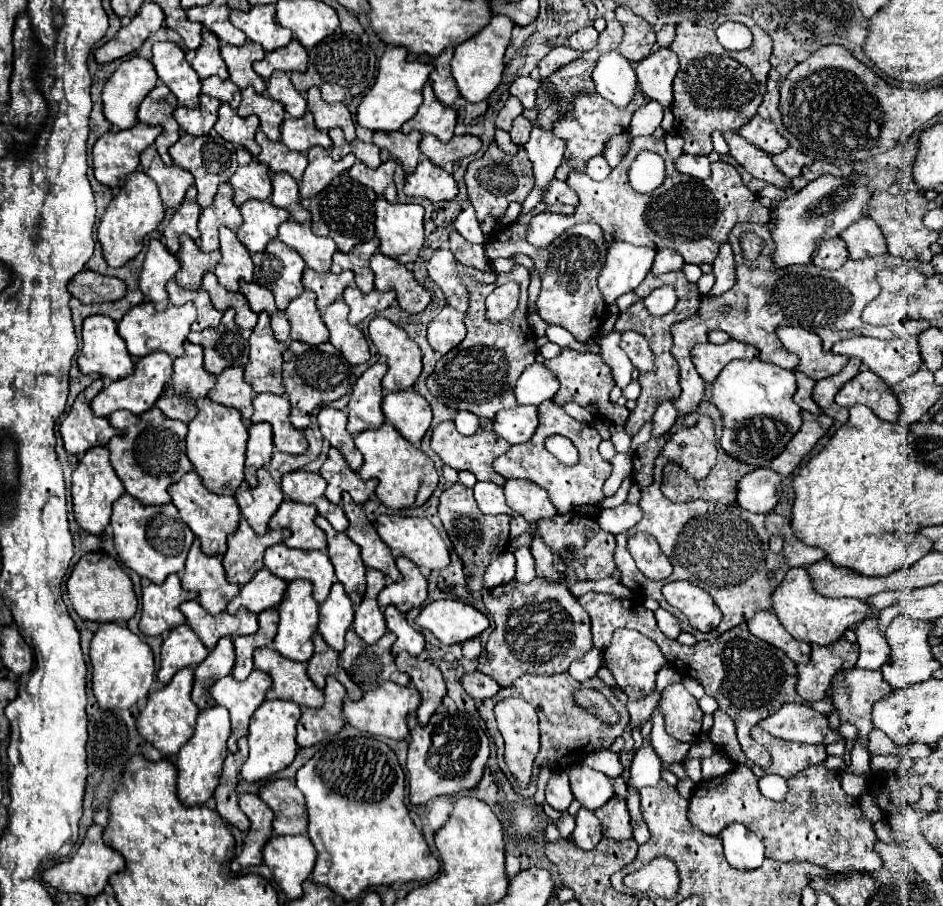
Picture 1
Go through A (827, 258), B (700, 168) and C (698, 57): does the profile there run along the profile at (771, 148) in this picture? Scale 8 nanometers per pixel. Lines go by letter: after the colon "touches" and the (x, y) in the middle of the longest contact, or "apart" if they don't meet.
A: apart
B: apart
C: touches (746, 122)

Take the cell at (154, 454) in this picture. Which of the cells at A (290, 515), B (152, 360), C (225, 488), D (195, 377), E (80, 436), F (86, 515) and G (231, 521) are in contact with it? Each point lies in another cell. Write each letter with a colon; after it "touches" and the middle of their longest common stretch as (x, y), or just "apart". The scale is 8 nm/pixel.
A: apart
B: touches (131, 412)
C: touches (184, 442)
D: touches (167, 416)
E: touches (113, 428)
F: touches (115, 469)
G: touches (174, 482)

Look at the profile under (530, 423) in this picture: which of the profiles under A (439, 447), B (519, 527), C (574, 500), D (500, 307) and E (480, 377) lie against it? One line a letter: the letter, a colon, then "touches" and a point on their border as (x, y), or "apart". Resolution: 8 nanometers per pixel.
A: touches (501, 437)
B: apart
C: touches (534, 432)
D: apart
E: touches (505, 409)

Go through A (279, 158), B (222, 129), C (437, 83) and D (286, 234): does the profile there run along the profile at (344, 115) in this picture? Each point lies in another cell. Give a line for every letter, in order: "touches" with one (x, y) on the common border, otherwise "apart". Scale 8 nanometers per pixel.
A: apart
B: apart
C: apart
D: apart

